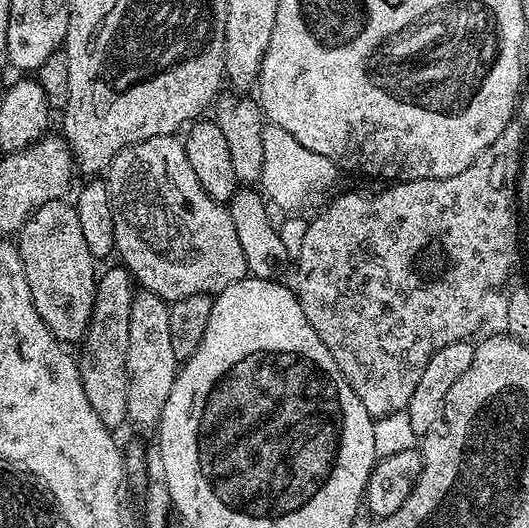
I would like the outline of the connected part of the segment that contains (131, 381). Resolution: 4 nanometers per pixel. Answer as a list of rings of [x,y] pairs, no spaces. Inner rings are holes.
[[[145,290],[134,293],[132,319],[128,325],[128,355],[125,363],[128,374],[127,417],[140,428],[155,429],[163,412],[164,402],[171,393],[177,376],[178,361],[172,351],[172,333],[168,327],[170,304]]]

